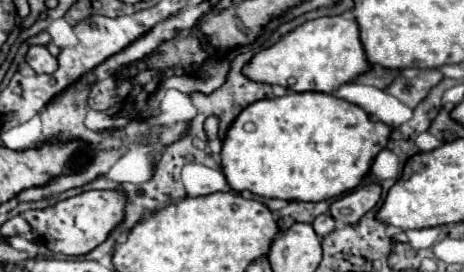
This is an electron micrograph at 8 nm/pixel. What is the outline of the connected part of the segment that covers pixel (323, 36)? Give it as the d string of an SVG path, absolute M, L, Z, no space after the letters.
M320 17L314 21L308 21L300 25L296 31L284 35L276 45L260 51L254 55L254 59L244 67L244 73L260 83L270 83L270 85L288 85L288 79L294 77L292 91L322 91L322 93L334 93L340 85L352 83L358 75L368 73L372 69L366 51L360 41L360 27L354 19L350 17Z

